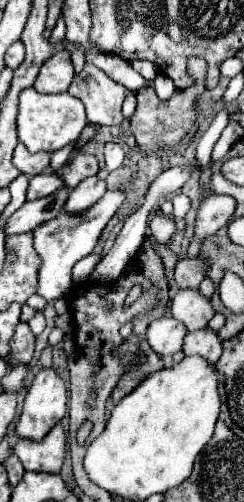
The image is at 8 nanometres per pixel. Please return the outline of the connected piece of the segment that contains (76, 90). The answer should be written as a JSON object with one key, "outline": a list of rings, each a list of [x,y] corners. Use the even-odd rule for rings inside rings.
{"outline":[[[84,65],[84,69],[74,77],[74,81],[70,83],[70,89],[68,89],[70,95],[78,97],[84,105],[86,105],[86,115],[88,115],[88,121],[94,123],[94,125],[118,125],[124,121],[122,117],[122,103],[124,99],[136,91],[130,91],[126,87],[122,87],[120,83],[114,83],[104,71],[100,71],[98,67],[94,65]]]}

